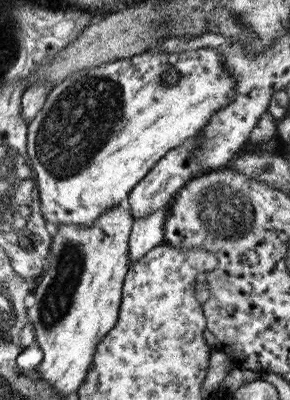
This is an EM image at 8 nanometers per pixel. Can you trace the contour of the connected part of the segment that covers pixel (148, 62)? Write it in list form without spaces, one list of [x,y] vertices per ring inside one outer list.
[[[203,47],[197,51],[185,51],[185,53],[159,53],[148,51],[141,56],[123,58],[114,62],[77,71],[62,79],[49,92],[41,111],[28,123],[26,154],[30,161],[29,166],[34,172],[35,182],[40,197],[40,208],[45,221],[51,221],[58,227],[59,224],[75,224],[89,227],[98,217],[106,212],[106,209],[122,205],[129,192],[151,171],[151,168],[170,149],[175,149],[185,140],[197,136],[208,124],[208,121],[220,109],[227,107],[234,100],[236,81],[229,71],[228,61],[219,51],[211,47]]]

